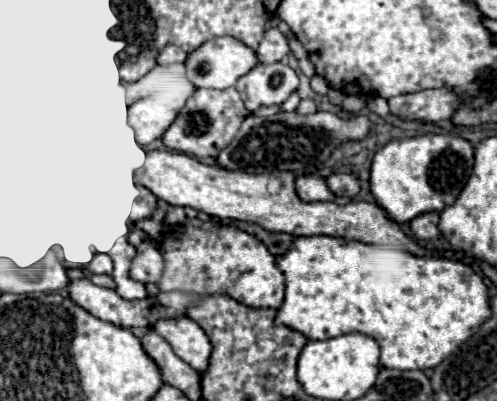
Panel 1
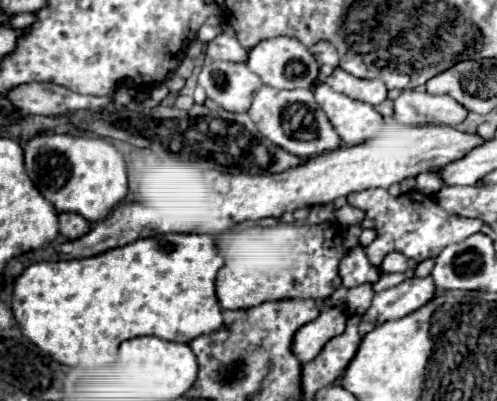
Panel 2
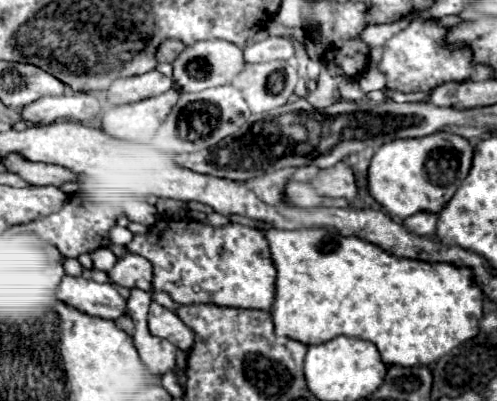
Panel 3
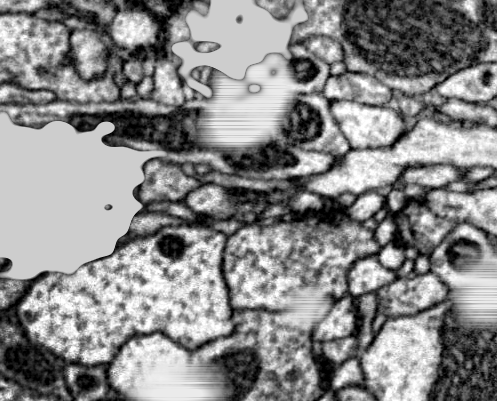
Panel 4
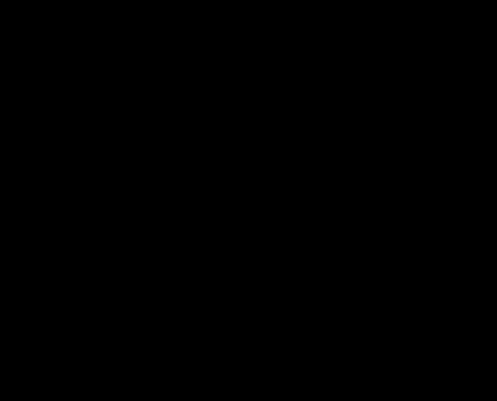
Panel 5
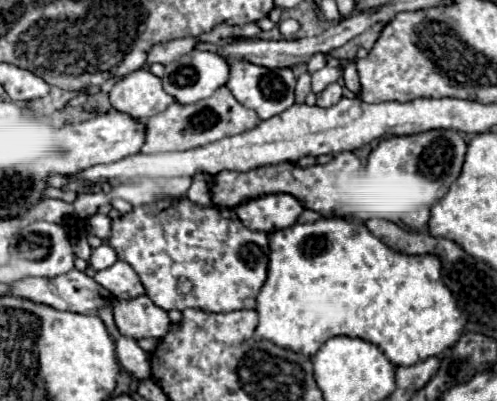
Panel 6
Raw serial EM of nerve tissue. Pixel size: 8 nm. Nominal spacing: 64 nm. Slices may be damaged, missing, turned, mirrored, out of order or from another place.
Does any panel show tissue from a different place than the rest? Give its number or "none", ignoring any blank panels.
none

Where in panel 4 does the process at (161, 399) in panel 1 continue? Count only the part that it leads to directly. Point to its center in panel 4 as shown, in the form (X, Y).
(354, 398)

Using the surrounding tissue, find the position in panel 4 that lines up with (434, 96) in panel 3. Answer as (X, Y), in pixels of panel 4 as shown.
(62, 96)

